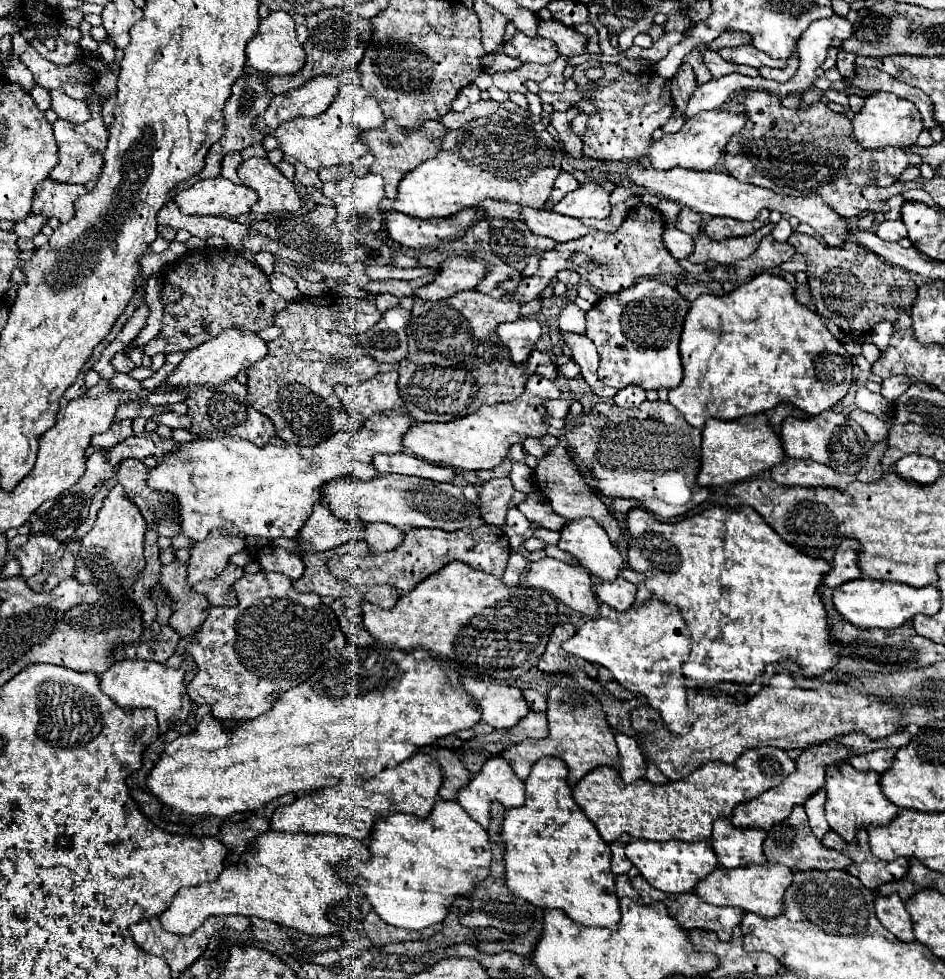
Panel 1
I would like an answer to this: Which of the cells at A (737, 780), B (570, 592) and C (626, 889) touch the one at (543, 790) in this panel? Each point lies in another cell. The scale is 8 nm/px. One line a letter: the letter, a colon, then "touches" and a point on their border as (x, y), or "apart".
A: touches (588, 817)
B: apart
C: touches (615, 888)

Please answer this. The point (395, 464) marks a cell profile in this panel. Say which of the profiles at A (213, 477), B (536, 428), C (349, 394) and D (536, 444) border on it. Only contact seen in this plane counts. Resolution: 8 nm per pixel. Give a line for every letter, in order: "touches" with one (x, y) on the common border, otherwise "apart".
A: touches (383, 453)
B: touches (431, 462)
C: apart
D: apart

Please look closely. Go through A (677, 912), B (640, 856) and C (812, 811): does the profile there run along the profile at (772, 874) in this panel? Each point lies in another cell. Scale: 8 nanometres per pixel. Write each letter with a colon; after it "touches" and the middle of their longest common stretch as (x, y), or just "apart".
A: touches (718, 905)
B: touches (704, 878)
C: apart

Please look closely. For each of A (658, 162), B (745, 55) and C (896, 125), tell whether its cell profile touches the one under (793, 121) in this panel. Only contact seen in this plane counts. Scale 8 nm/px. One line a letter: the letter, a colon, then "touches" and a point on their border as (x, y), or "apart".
A: touches (734, 133)
B: apart
C: touches (868, 148)

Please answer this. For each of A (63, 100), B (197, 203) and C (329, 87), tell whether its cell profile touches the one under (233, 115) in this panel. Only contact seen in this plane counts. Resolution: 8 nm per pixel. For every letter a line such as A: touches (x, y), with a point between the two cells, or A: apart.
A: apart
B: touches (196, 182)
C: touches (258, 116)

